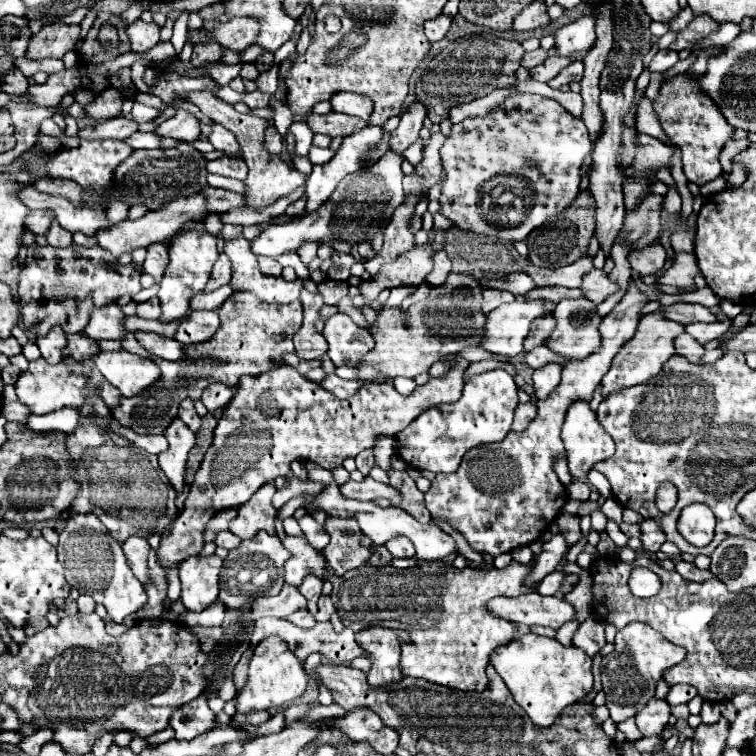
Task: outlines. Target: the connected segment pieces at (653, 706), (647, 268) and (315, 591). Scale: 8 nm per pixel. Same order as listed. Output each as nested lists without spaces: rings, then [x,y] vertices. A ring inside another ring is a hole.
[[[652,698],[638,714],[636,714],[636,726],[640,728],[642,736],[654,736],[664,730],[670,718],[670,704],[666,700]]]
[[[654,240],[650,242],[648,246],[644,248],[634,248],[630,254],[628,254],[628,260],[632,264],[632,268],[644,276],[644,274],[652,274],[656,270],[660,270],[664,266],[664,260],[666,260],[666,250],[664,246]]]
[[[308,574],[300,586],[300,592],[308,598],[308,610],[312,614],[316,614],[316,604],[318,604],[318,598],[322,594],[322,586],[324,586],[324,580],[314,576],[314,574]]]

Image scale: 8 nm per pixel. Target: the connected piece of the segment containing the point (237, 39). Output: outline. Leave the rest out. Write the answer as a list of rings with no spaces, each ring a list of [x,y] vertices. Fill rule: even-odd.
[[[240,16],[222,22],[214,28],[214,40],[234,52],[242,52],[254,44],[260,32],[260,20],[254,16]]]

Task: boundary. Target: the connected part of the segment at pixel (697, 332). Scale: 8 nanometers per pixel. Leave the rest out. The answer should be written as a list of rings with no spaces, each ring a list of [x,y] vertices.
[[[729,319],[714,323],[694,322],[694,324],[688,324],[688,326],[686,326],[686,332],[694,339],[707,339],[707,342],[709,342],[713,339],[722,337],[731,326],[732,321]]]

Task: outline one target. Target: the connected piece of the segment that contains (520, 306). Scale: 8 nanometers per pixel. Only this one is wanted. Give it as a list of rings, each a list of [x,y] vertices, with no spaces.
[[[514,300],[510,304],[502,304],[488,314],[486,322],[486,340],[482,348],[502,354],[502,356],[518,356],[524,352],[522,342],[530,332],[530,324],[536,318],[548,314],[548,300]]]

